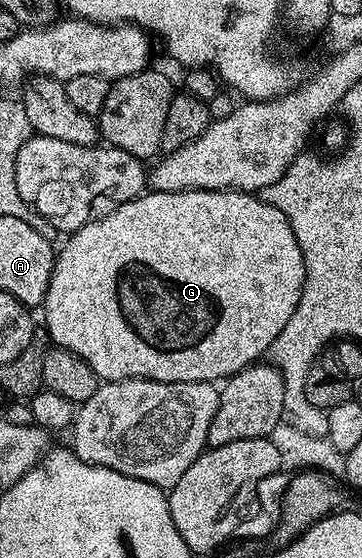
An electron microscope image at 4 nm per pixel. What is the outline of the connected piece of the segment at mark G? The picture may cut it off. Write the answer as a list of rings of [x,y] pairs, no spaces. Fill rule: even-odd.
[[[189,190],[188,192],[148,191],[135,200],[117,206],[117,210],[103,214],[100,220],[99,217],[93,218],[85,226],[78,228],[76,232],[70,233],[64,240],[67,241],[64,242],[63,249],[61,247],[58,249],[55,265],[53,266],[53,278],[49,278],[49,290],[45,294],[41,305],[44,320],[42,320],[42,323],[46,327],[50,343],[54,347],[69,350],[73,354],[77,354],[77,358],[85,358],[85,362],[89,362],[89,366],[93,366],[93,370],[99,376],[100,381],[103,382],[113,380],[156,380],[166,384],[172,384],[173,382],[222,382],[228,376],[236,376],[243,368],[256,363],[262,357],[259,355],[262,352],[264,355],[270,349],[273,338],[277,338],[277,334],[281,334],[281,330],[285,330],[285,322],[289,322],[293,310],[297,310],[297,302],[301,302],[301,290],[305,286],[305,262],[301,254],[301,246],[293,234],[293,226],[289,226],[285,214],[281,214],[281,210],[269,206],[269,202],[259,199],[258,195],[250,192],[210,192],[209,190]]]

